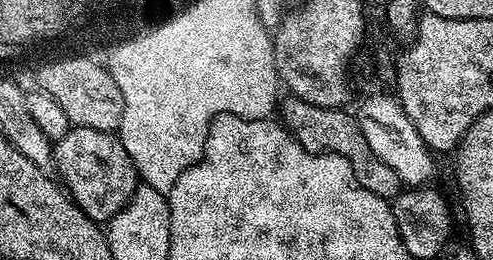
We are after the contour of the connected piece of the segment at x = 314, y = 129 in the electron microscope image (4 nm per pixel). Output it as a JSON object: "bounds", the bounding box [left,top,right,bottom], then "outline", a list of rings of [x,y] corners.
{"bounds":[279,95,402,201],"outline":[[[289,95],[280,102],[279,113],[282,113],[282,124],[296,141],[312,154],[323,152],[340,152],[351,163],[351,169],[359,185],[371,191],[373,195],[391,201],[402,190],[402,183],[395,171],[383,163],[371,151],[371,147],[364,139],[361,129],[358,127],[356,116],[344,108],[323,108],[309,104],[303,99]]]}

